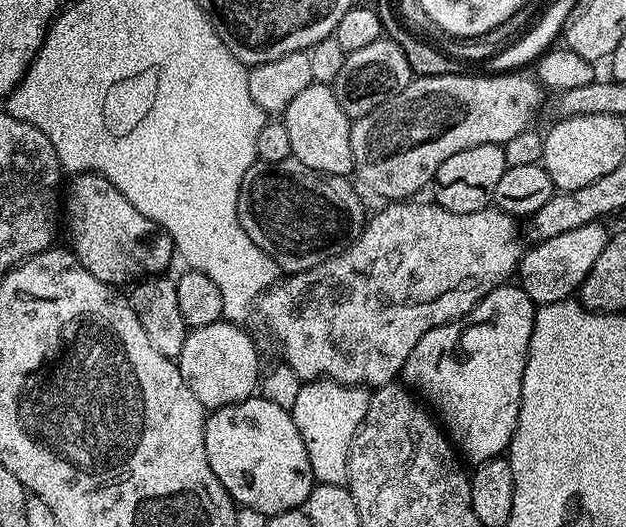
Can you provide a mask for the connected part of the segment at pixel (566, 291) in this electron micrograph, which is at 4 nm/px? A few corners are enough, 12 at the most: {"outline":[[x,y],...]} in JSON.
{"outline":[[601,222],[522,253],[515,274],[533,303],[572,299],[607,248]]}

